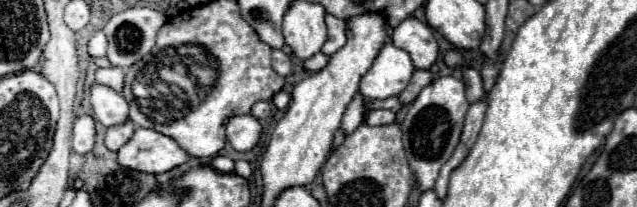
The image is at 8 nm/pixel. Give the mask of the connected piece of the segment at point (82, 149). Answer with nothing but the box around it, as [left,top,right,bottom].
[73,115,95,155]

